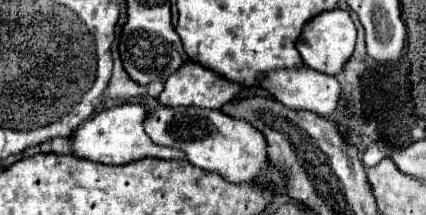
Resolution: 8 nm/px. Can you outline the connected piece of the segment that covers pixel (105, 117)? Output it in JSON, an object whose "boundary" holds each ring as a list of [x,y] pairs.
{"boundary":[[[118,105],[112,109],[106,109],[98,113],[96,117],[88,119],[74,131],[74,155],[106,165],[126,165],[144,157],[154,159],[176,159],[186,161],[186,153],[172,147],[160,147],[156,145],[144,131],[144,121],[148,117],[148,111],[142,105]]]}

